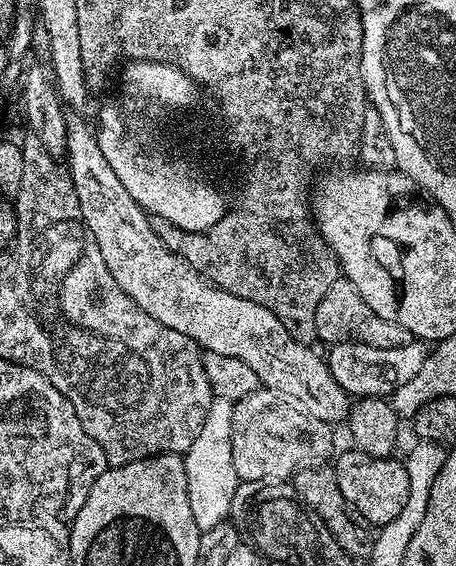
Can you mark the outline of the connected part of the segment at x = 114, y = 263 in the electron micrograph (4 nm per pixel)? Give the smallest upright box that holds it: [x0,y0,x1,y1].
[65,120,352,426]

